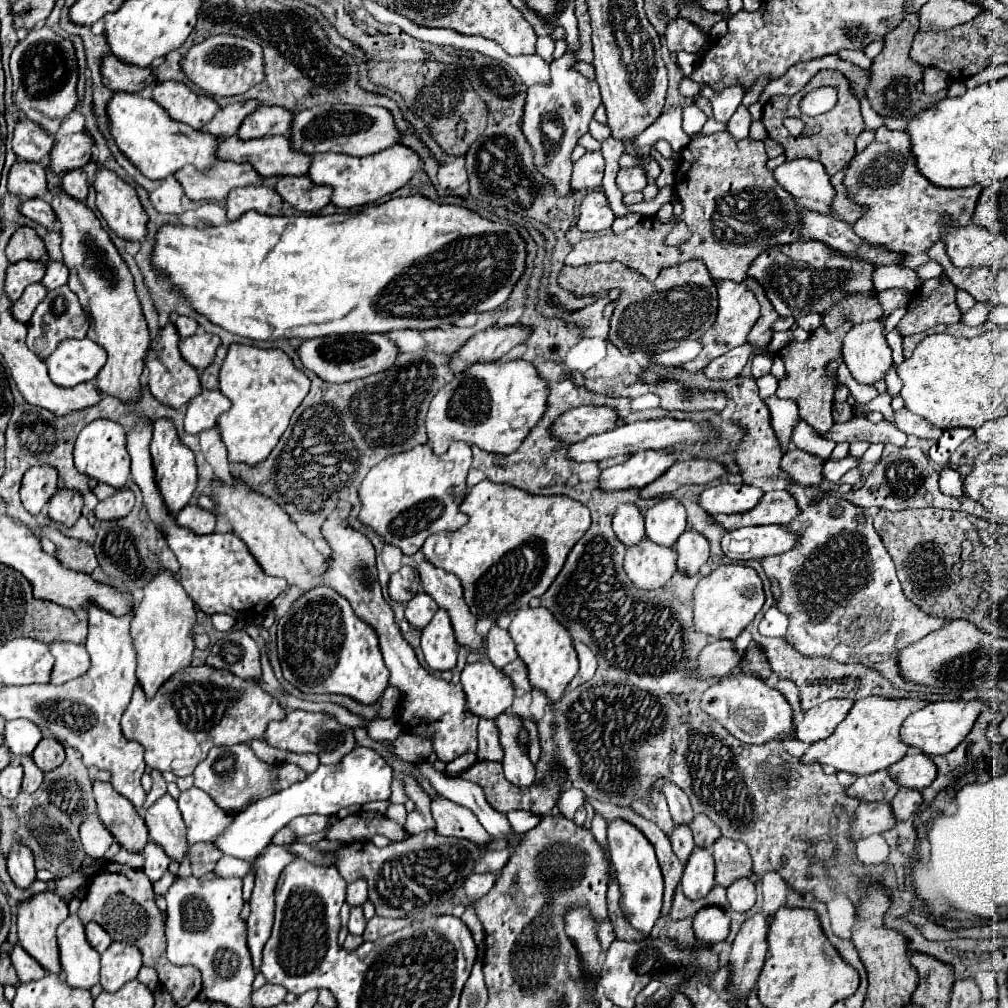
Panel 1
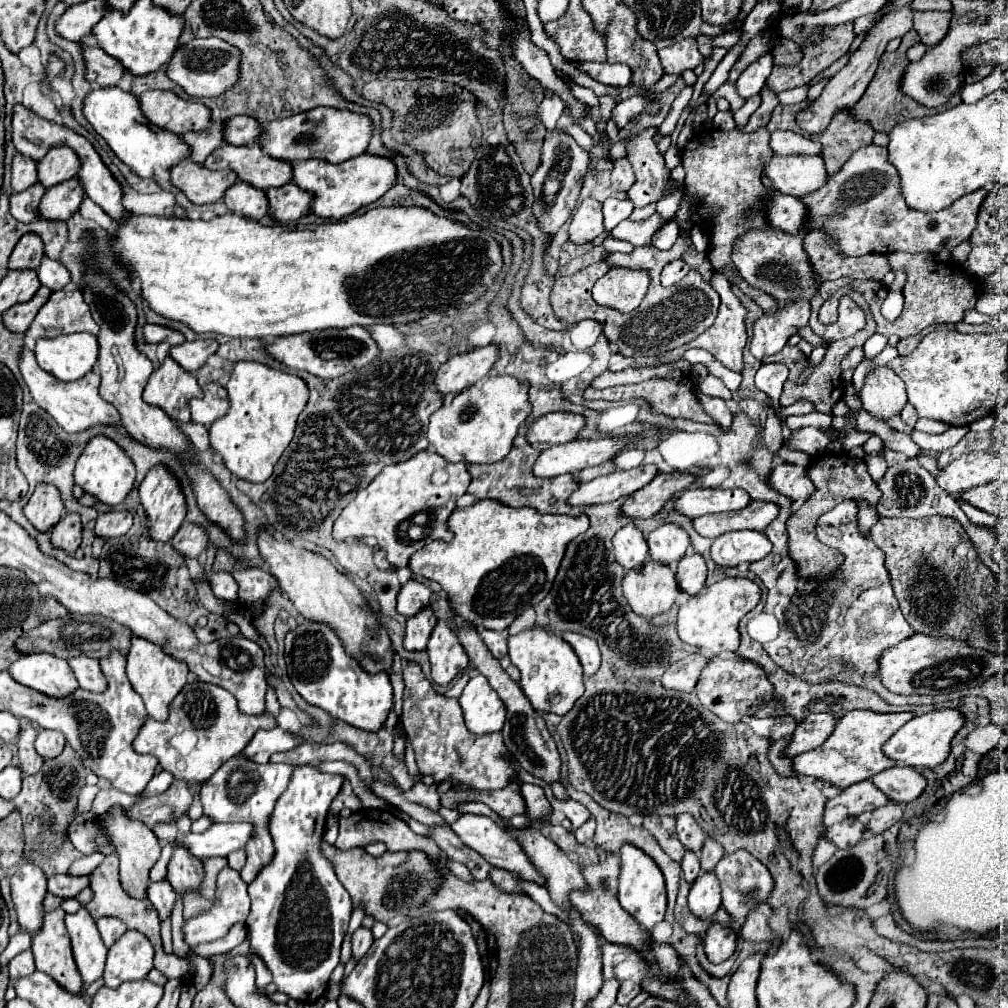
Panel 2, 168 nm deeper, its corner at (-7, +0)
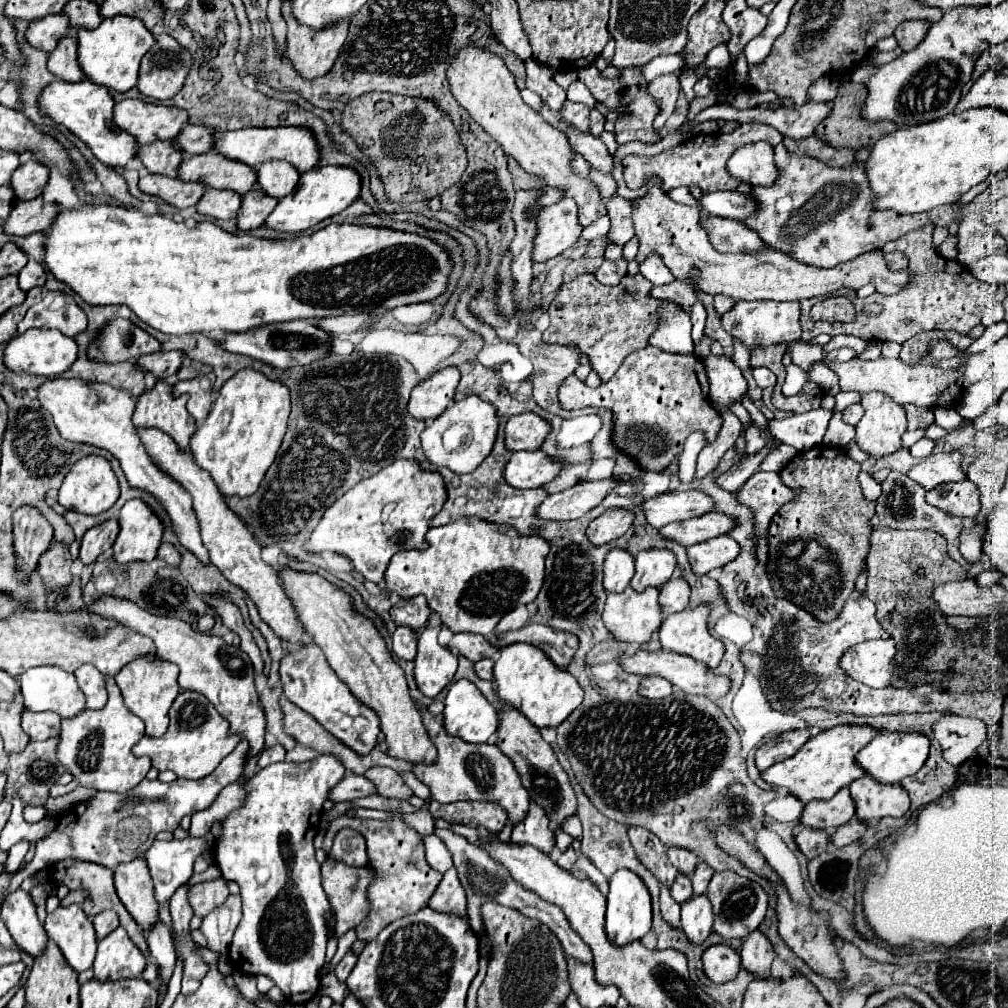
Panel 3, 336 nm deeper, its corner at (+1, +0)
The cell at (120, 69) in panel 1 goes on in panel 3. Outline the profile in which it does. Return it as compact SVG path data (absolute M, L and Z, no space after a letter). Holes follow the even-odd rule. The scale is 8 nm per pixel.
M64 36L56 50L50 52L48 70L66 82L80 82L84 80L84 70L78 64L78 42L72 36Z

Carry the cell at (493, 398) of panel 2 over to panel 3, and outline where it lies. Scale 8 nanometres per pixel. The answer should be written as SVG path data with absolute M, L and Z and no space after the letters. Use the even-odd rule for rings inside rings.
M470 394L464 400L452 402L436 420L432 420L432 424L426 426L426 430L420 434L422 448L434 466L448 466L456 474L474 472L492 452L498 438L498 426L500 416L496 406L478 398L476 394Z

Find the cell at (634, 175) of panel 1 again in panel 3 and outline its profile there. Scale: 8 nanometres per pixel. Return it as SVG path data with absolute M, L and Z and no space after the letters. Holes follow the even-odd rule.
M574 128L568 130L568 142L572 146L572 150L576 150L578 154L582 154L596 170L604 172L604 174L612 174L614 170L614 156L608 152L608 148L602 144L600 138L592 136L592 134L582 134Z

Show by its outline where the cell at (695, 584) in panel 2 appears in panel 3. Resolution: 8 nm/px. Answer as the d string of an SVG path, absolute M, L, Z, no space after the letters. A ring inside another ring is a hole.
M680 576L670 578L660 588L660 606L662 606L664 616L684 610L688 606L688 600L690 600L690 584Z

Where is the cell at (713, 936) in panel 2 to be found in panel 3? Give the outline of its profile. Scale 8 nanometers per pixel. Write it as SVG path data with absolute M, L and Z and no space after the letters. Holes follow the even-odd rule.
M714 944L706 948L702 954L702 964L704 964L704 974L712 982L728 982L740 970L740 958L736 950L726 944Z

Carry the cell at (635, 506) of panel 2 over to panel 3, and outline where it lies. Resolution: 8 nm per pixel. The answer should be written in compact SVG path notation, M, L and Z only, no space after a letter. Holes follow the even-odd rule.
M610 508L590 522L586 534L590 542L594 542L596 546L602 546L610 540L620 538L632 526L632 522L634 522L634 512L624 508Z

